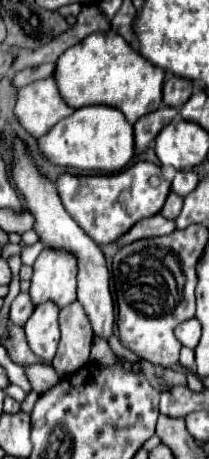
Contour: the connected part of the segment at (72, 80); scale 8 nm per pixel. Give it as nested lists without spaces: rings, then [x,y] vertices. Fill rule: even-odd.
[[[94,32],[56,60],[54,72],[62,100],[72,108],[104,104],[118,108],[130,124],[162,104],[164,70],[138,54],[118,32]]]

